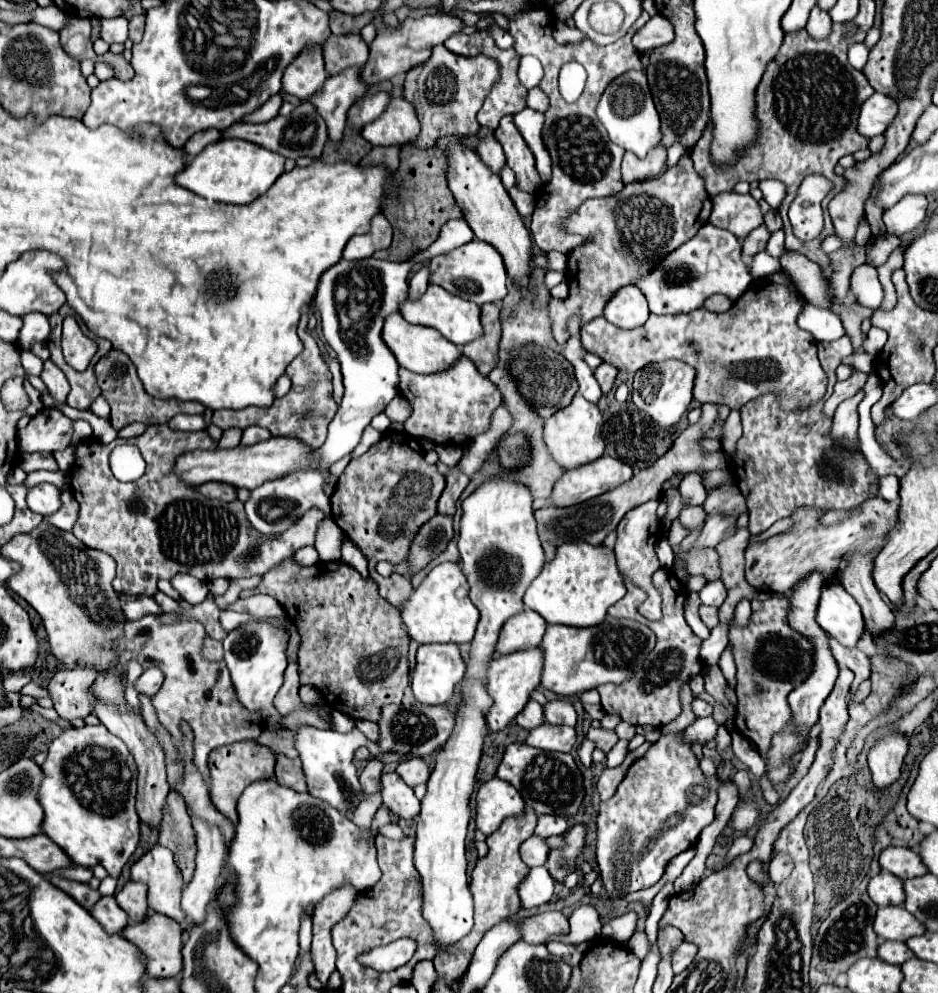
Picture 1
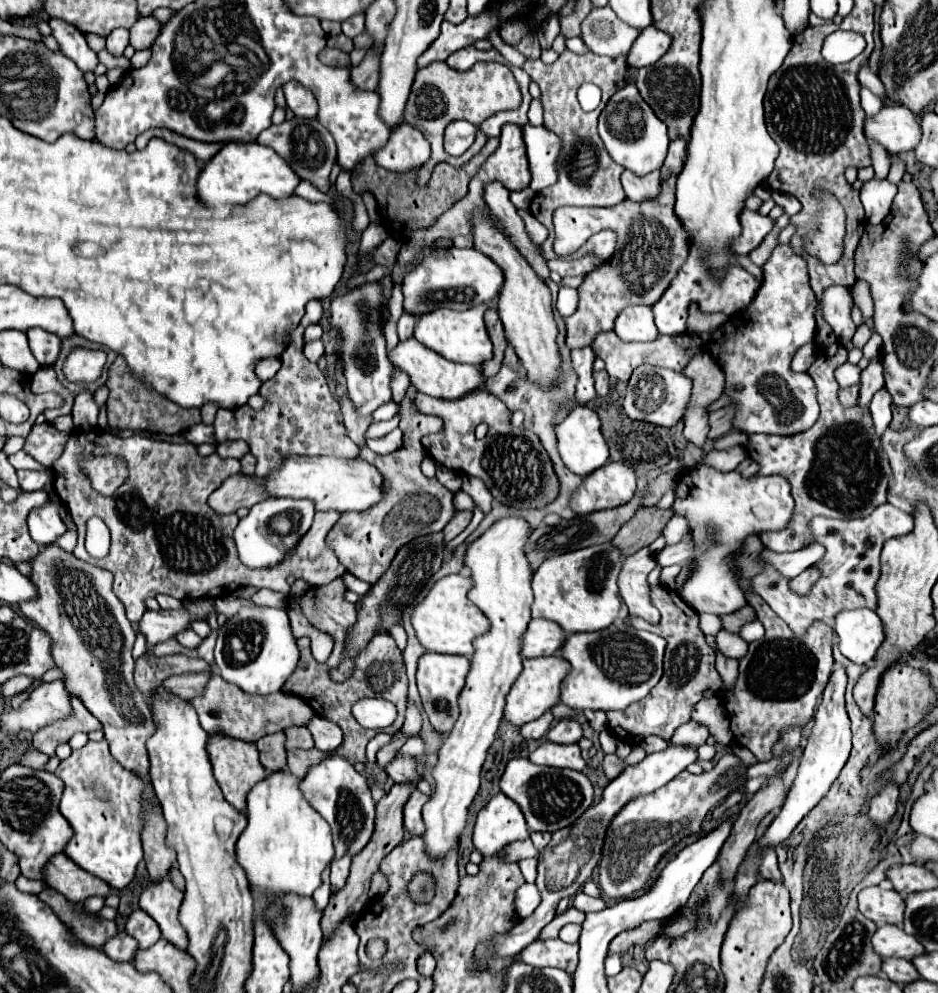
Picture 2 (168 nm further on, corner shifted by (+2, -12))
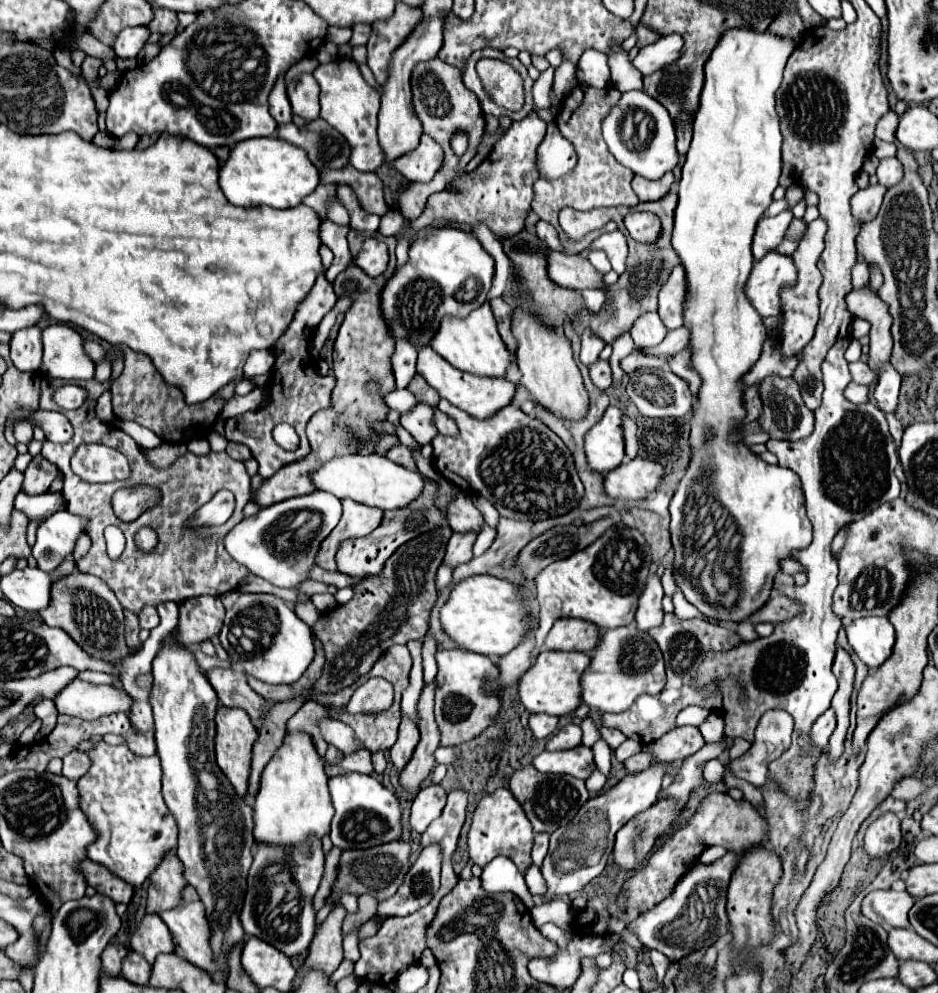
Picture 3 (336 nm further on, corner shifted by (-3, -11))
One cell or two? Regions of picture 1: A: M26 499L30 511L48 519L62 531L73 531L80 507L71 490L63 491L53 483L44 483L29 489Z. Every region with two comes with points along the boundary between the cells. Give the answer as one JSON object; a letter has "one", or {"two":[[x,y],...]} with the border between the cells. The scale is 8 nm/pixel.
{"A":{"two":[[63,491],[60,494],[61,506],[47,518]]}}

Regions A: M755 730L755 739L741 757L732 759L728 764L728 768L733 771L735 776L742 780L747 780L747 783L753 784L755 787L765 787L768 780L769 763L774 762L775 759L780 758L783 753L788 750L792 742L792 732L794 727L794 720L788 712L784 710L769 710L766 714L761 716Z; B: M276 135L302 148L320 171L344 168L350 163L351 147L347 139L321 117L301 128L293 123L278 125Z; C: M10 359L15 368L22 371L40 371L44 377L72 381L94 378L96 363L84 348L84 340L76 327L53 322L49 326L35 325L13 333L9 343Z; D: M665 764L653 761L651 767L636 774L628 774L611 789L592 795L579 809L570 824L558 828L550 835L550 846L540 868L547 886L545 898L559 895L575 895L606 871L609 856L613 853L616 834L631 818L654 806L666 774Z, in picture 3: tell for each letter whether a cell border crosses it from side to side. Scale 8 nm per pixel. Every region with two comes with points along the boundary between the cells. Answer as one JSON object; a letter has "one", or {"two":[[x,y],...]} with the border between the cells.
{"A":"one","B":"one","C":{"two":[[42,328],[41,342],[43,348],[39,366],[40,370]]},"D":"one"}

